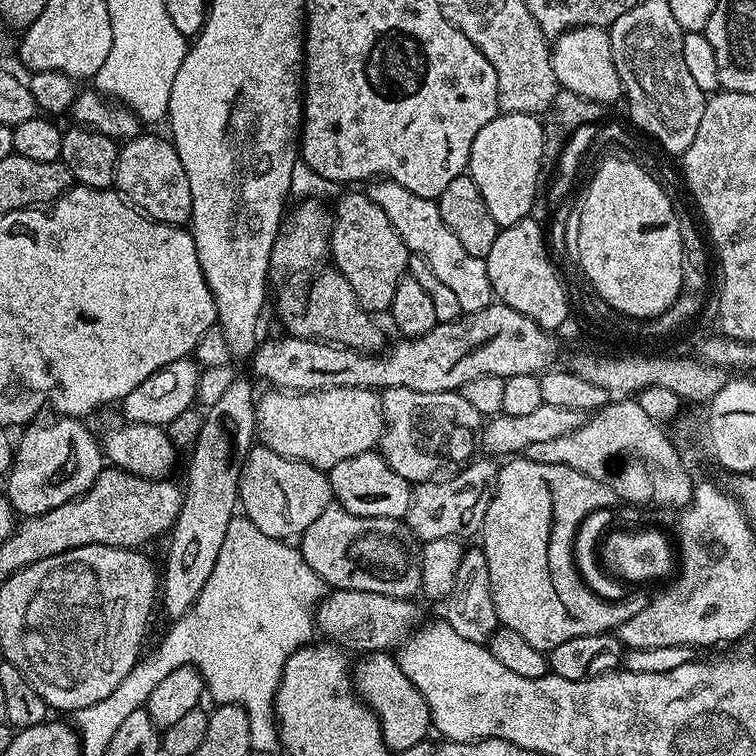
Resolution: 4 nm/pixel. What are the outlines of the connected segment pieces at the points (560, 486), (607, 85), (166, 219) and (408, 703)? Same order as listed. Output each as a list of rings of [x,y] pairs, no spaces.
[[[512,458],[501,467],[496,479],[496,492],[486,510],[482,529],[486,566],[490,566],[490,594],[494,598],[497,621],[503,627],[514,630],[514,634],[522,634],[522,638],[526,638],[534,650],[547,654],[554,650],[554,646],[570,642],[570,638],[611,633],[644,608],[645,597],[637,594],[622,600],[602,599],[598,593],[590,590],[576,568],[574,549],[581,522],[590,513],[607,509],[612,506],[608,504],[617,503],[617,500],[614,490],[607,484],[590,478],[590,474],[584,474],[574,466]]]
[[[598,26],[571,28],[569,32],[564,32],[561,36],[555,37],[550,51],[556,83],[563,91],[582,94],[582,98],[597,100],[599,104],[605,106],[611,106],[616,99],[621,99],[624,96],[624,87],[618,78],[618,70],[614,66],[614,54],[610,50],[610,31],[608,28],[599,28]]]
[[[141,134],[123,141],[116,154],[115,187],[149,220],[184,226],[192,219],[190,181],[171,139]]]
[[[369,652],[361,655],[351,669],[352,682],[356,686],[356,694],[371,708],[378,718],[382,738],[386,742],[389,753],[398,754],[410,746],[418,746],[418,742],[429,739],[432,719],[426,706],[426,698],[402,674],[399,659],[386,652]]]

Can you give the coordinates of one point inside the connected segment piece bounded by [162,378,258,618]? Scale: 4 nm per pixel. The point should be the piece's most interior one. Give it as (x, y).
(210, 502)

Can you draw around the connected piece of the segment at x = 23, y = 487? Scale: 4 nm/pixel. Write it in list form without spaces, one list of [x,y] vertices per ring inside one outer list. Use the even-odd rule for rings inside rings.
[[[62,415],[52,419],[56,420],[41,419],[27,425],[15,445],[16,457],[6,477],[6,495],[13,512],[24,518],[40,516],[78,498],[106,467],[101,441],[83,419]]]

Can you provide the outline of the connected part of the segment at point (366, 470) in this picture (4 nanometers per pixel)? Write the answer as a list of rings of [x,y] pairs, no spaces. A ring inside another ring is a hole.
[[[379,451],[354,454],[354,458],[346,458],[343,462],[338,462],[338,466],[327,469],[327,474],[335,503],[350,514],[395,520],[407,517],[413,485],[406,478],[402,478],[402,474],[396,474]]]

